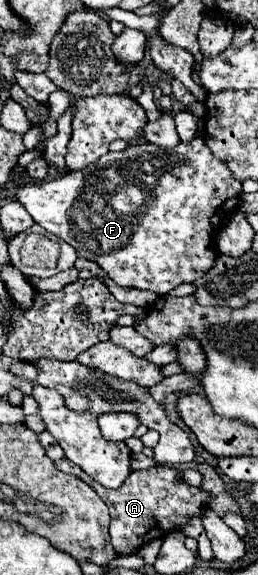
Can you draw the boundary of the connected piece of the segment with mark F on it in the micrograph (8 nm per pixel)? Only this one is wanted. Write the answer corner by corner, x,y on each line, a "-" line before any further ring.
196,136
190,142
180,142
176,148
160,148
156,144
136,144
136,146
128,146
122,152
106,152
106,156
100,156
94,164
88,164
86,168
78,170
78,172
66,172
64,176
58,176
50,182
28,182
28,184
20,184
16,188
16,198
20,204
24,204
24,208
28,210
28,214
34,218
36,224
40,224
42,228
46,228
48,232
52,232
54,236
58,236
60,240
68,242
70,246
76,248
78,258
86,258
96,262
110,280
114,280
118,286
122,288
135,288
138,290
150,290
158,296
166,296
170,290
174,290
180,284
188,284
188,282
196,282
204,272
208,272
214,266
216,260
216,252
212,248
212,234
220,228
222,220
236,212
238,208
238,198
242,192
242,182
238,182
230,168
218,160
216,156
212,156
210,148
206,146
206,140

